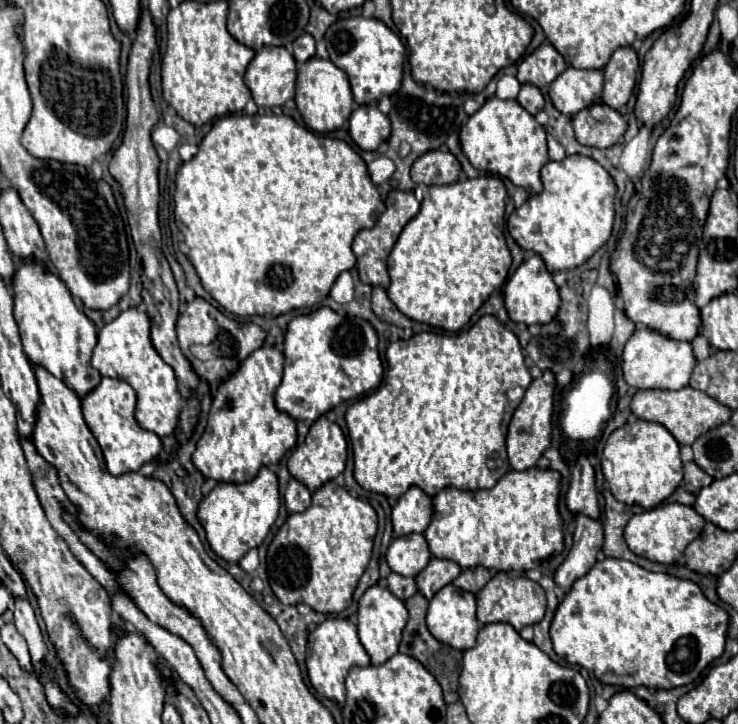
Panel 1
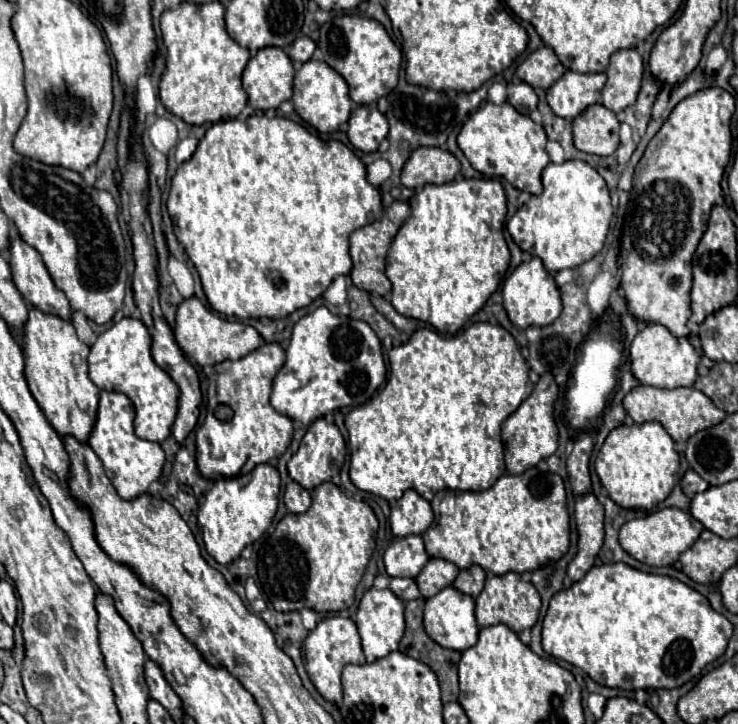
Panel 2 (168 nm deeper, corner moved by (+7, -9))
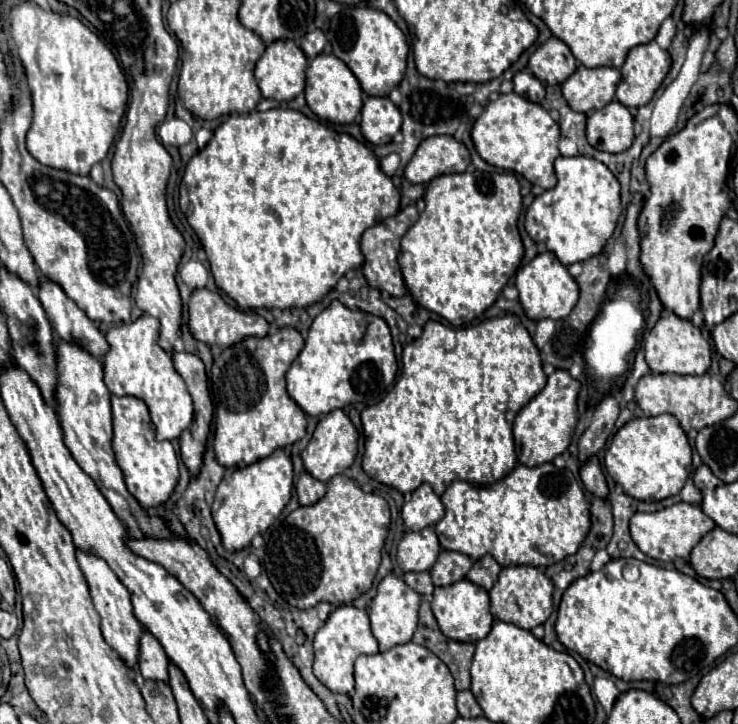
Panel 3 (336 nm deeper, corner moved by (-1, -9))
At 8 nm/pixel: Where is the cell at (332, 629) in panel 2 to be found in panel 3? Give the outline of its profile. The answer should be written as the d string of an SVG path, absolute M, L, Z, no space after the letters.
M342 605L330 613L326 623L318 629L314 637L314 675L332 693L354 693L354 661L358 655L378 653L378 641L370 631L368 613L364 609Z

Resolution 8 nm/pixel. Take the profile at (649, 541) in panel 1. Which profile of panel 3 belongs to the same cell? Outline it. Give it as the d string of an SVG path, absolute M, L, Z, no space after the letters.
M676 503L656 513L634 513L630 519L630 535L634 543L642 553L658 561L674 561L678 557L686 559L700 539L714 527L716 523L698 505L692 503Z

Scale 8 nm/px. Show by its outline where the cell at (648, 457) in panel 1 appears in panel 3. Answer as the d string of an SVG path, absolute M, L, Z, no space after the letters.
M658 415L658 417L640 417L640 419L632 419L628 421L612 439L610 447L606 449L606 457L604 457L604 465L608 475L622 485L624 493L640 499L640 501L662 501L666 497L678 495L680 489L684 487L686 479L690 477L690 471L686 467L690 467L692 463L692 449L688 443L686 433L682 431L678 419L674 419L674 415Z

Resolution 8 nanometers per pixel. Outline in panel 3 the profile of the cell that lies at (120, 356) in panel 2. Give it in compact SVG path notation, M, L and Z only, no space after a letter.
M142 315L134 323L108 329L106 341L110 349L102 361L104 383L110 389L110 393L118 397L132 395L144 399L144 403L150 409L150 417L156 429L156 439L172 441L180 437L180 433L192 423L194 407L184 379L178 375L178 371L172 365L172 357L158 345L158 327L160 323L154 317Z

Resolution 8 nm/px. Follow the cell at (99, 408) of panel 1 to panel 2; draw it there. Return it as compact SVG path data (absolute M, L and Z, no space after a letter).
M100 391L98 419L90 433L90 447L100 457L108 479L122 499L136 499L138 495L146 493L148 485L160 479L166 461L160 443L144 441L134 433L134 415L134 405L124 393Z

